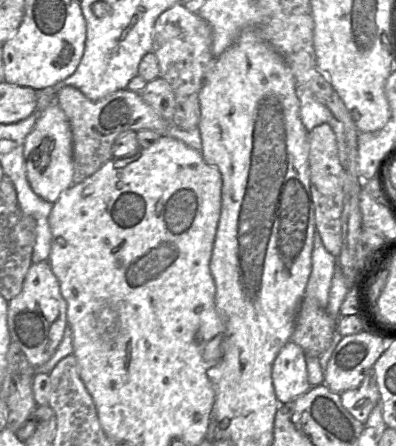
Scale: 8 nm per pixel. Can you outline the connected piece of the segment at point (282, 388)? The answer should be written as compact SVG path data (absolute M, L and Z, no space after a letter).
M292 341L279 351L273 362L272 384L280 404L291 404L311 388L305 353Z

